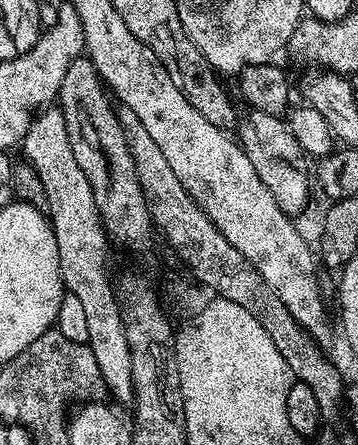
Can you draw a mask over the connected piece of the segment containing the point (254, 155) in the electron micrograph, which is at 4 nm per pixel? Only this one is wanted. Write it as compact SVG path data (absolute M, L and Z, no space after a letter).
M248 107L246 111L237 120L237 139L245 150L245 158L249 158L253 170L257 170L257 178L265 182L265 190L273 194L273 202L281 206L286 216L298 217L298 212L306 206L311 196L311 184L307 181L308 157L300 148L297 138L293 138L286 119L265 114L259 108Z

